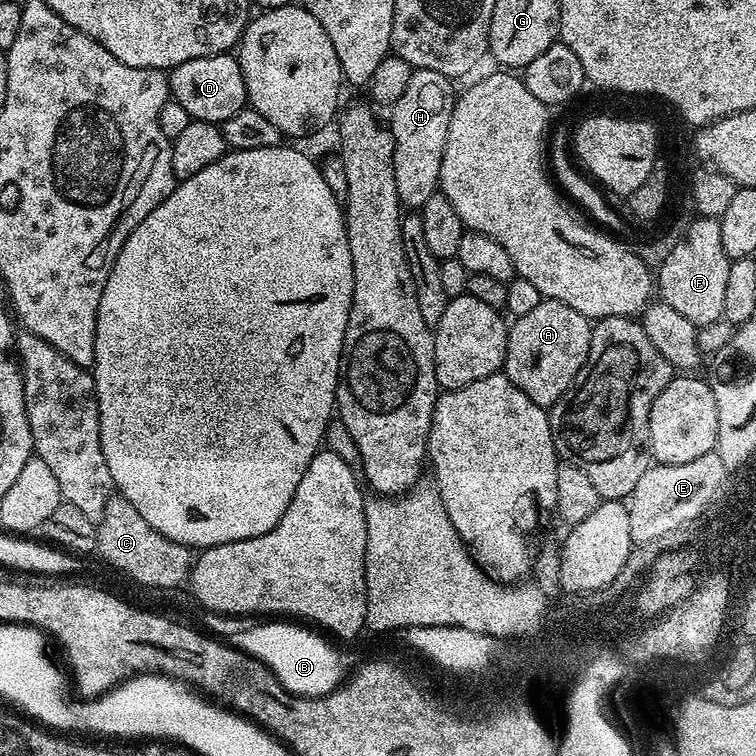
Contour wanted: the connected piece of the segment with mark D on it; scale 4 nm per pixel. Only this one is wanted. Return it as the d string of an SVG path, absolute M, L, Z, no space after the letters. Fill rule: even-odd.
M235 55L190 58L190 62L182 62L171 68L167 77L171 99L176 100L178 106L183 106L186 114L190 114L194 120L219 126L226 122L226 118L234 118L234 114L238 114L238 110L248 104L246 82L240 61Z

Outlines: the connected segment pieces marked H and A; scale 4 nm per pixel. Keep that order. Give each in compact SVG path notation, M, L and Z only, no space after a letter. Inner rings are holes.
M417 68L412 73L402 98L391 105L392 124L390 131L394 142L394 182L398 186L398 198L401 205L408 210L419 210L432 196L437 195L440 187L442 154L446 150L446 138L450 130L450 114L456 105L457 89L452 89L453 81L436 70Z
M541 299L540 304L534 306L534 310L530 310L530 314L515 317L511 321L503 375L508 376L510 382L514 382L514 386L518 386L518 390L522 390L526 398L530 398L530 402L545 410L551 409L552 405L561 403L567 397L568 389L572 387L578 370L582 370L582 366L588 360L592 349L592 325L593 321L578 314L578 310L557 300Z

